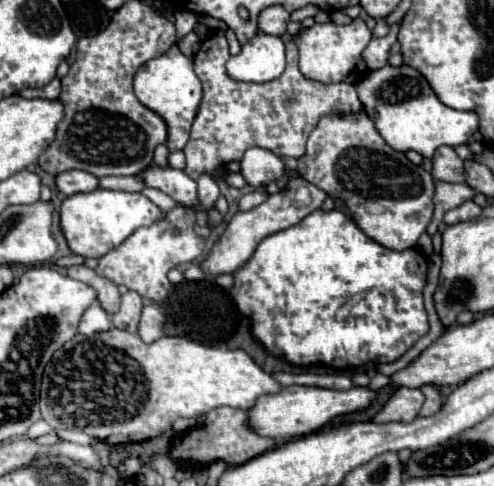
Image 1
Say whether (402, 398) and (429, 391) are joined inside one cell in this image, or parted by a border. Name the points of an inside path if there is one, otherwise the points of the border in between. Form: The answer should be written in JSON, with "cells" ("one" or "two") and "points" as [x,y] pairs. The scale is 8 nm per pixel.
{"cells":"two","points":[[418,416],[419,411],[421,410],[421,407],[424,403],[424,395],[420,389]]}

